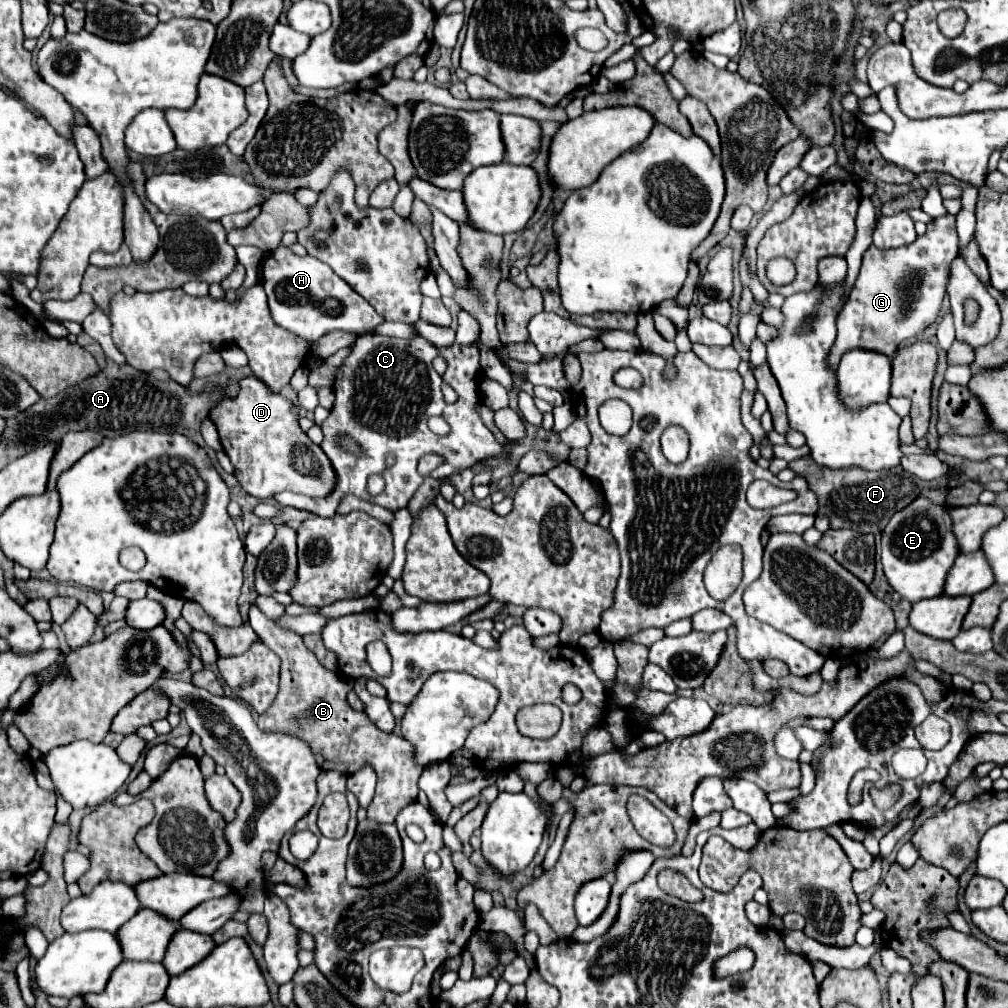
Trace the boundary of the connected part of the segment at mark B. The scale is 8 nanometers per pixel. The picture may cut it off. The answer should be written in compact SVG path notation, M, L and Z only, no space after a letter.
M256 605L250 607L250 625L258 633L262 643L266 643L282 659L282 667L280 667L280 691L278 691L274 703L258 717L260 729L264 729L264 731L288 731L288 733L304 739L310 745L312 753L314 753L314 759L316 759L318 767L324 769L324 771L338 771L342 775L352 775L352 773L356 773L364 765L374 767L374 771L378 775L378 789L374 793L372 803L368 805L368 819L378 821L378 823L394 823L394 819L400 813L400 809L404 809L406 805L414 803L416 795L418 795L418 777L420 777L424 767L414 763L414 745L408 743L404 737L380 731L368 719L366 713L354 711L348 705L348 701L346 701L346 695L354 687L354 681L346 679L342 673L324 669L318 663L316 655L306 649L306 645L304 645L304 641L302 641L302 637L298 633L278 627L276 621L266 617Z

